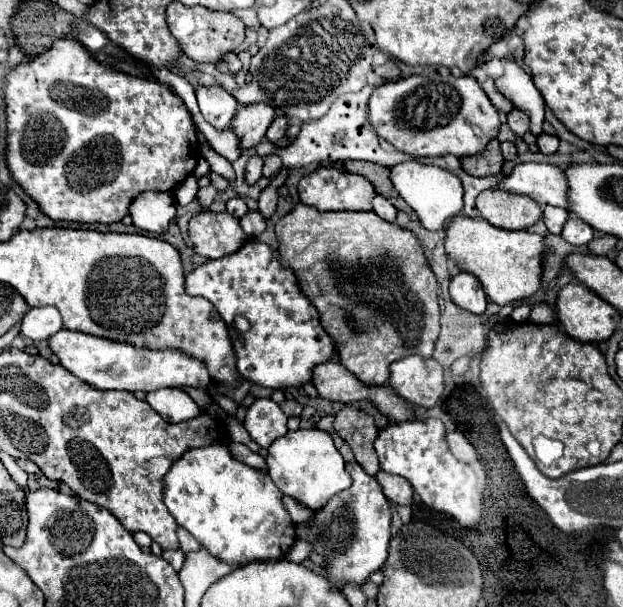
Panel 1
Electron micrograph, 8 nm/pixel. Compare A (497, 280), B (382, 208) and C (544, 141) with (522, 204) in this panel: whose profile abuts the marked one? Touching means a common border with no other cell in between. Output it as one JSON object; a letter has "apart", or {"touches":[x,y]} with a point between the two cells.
{"A":{"touches":[501,227]},"B":"apart","C":"apart"}

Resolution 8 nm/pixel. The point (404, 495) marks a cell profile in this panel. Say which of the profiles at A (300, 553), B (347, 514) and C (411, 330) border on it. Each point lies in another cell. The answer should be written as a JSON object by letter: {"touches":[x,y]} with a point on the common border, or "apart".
{"A":"apart","B":{"touches":[381,490]},"C":"apart"}

